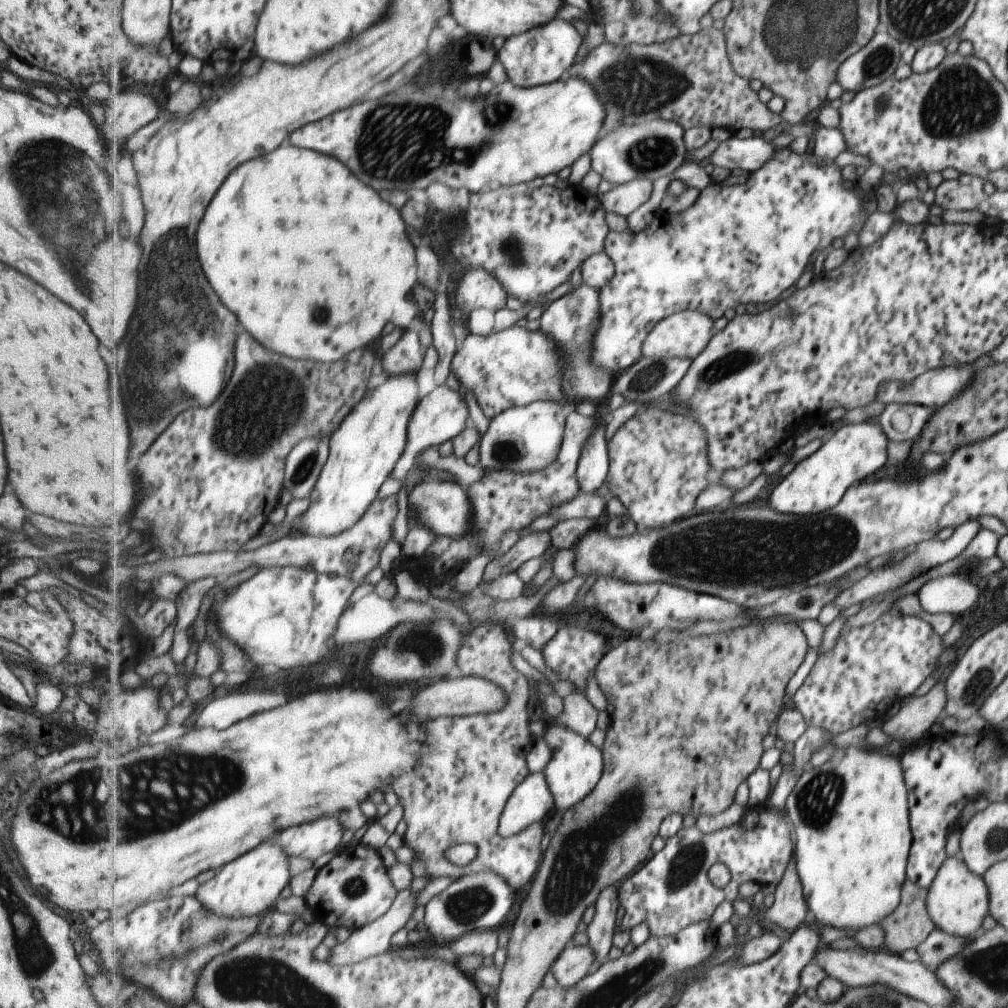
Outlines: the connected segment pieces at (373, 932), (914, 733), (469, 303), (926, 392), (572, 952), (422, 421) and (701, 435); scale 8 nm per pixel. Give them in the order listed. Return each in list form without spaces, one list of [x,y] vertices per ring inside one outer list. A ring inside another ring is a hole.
[[[410,887],[399,891],[394,905],[389,909],[387,914],[384,914],[383,917],[376,920],[373,924],[352,931],[345,942],[336,944],[333,949],[331,949],[331,956],[327,961],[337,966],[345,966],[387,953],[392,948],[391,943],[393,936],[401,929],[409,928],[413,925],[412,918],[415,910],[417,910],[419,892],[420,891],[415,892],[415,890],[411,890]]]
[[[939,681],[926,694],[905,698],[898,704],[897,712],[883,720],[880,729],[894,739],[919,739],[947,704],[944,684]]]
[[[470,269],[461,279],[455,303],[464,314],[470,314],[475,309],[497,312],[507,306],[507,293],[499,280],[487,270]]]
[[[971,366],[939,367],[906,383],[885,381],[879,386],[875,400],[884,405],[911,403],[934,410],[947,404],[961,389],[970,385],[972,372]]]
[[[569,944],[553,963],[551,973],[558,984],[572,987],[594,970],[597,960],[596,952],[589,944],[580,946]]]
[[[445,385],[436,386],[427,396],[420,400],[416,412],[413,413],[412,421],[408,428],[408,445],[406,451],[392,472],[392,478],[405,480],[405,476],[411,472],[413,464],[417,462],[418,456],[429,446],[441,446],[447,440],[453,440],[461,434],[461,430],[470,425],[469,408],[459,396],[459,392],[449,390]]]
[[[647,406],[625,421],[608,442],[610,471],[606,480],[608,490],[625,506],[630,518],[643,528],[661,529],[679,518],[693,514],[700,494],[713,483],[707,480],[712,463],[709,456],[708,432],[690,414],[675,414],[671,410]]]

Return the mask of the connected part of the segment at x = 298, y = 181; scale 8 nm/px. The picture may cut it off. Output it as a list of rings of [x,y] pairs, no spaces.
[[[285,144],[273,154],[265,154],[263,160],[253,160],[241,168],[237,168],[225,186],[221,186],[221,194],[213,198],[213,206],[209,206],[205,214],[205,222],[201,222],[201,230],[197,232],[197,250],[201,254],[201,264],[205,266],[205,274],[209,274],[209,282],[229,310],[241,318],[243,326],[263,344],[273,348],[273,351],[293,357],[294,359],[313,359],[315,361],[335,362],[345,358],[349,352],[365,348],[373,344],[389,324],[395,306],[399,300],[411,292],[417,282],[417,256],[415,246],[407,236],[407,224],[401,212],[383,200],[371,186],[365,186],[341,160],[321,154],[315,150],[295,148],[293,144]]]

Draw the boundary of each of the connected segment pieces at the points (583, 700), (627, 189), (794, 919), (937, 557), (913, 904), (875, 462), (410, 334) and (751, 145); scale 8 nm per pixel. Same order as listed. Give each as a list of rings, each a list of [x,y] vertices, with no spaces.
[[[584,692],[567,695],[564,698],[565,710],[562,716],[553,718],[565,728],[569,727],[584,737],[591,736],[597,730],[599,710],[589,702]]]
[[[635,179],[622,185],[614,186],[608,193],[599,194],[599,202],[606,212],[623,216],[633,214],[639,206],[651,200],[653,181],[649,179]]]
[[[793,852],[781,880],[776,884],[774,900],[771,908],[765,912],[765,917],[787,931],[795,930],[809,920],[808,908],[793,862]]]
[[[969,519],[963,524],[956,526],[947,540],[931,538],[929,542],[921,542],[921,546],[915,546],[915,548],[913,548],[907,556],[903,556],[899,562],[895,562],[895,564],[891,564],[891,566],[887,566],[887,568],[883,568],[883,570],[875,570],[875,572],[871,572],[871,574],[867,573],[863,578],[855,581],[851,587],[843,589],[833,600],[835,606],[837,606],[839,610],[842,610],[853,606],[853,604],[859,604],[859,602],[863,602],[863,600],[867,600],[867,598],[871,598],[871,596],[881,594],[881,592],[889,592],[889,590],[899,588],[901,584],[909,582],[909,580],[915,578],[917,574],[927,572],[929,568],[939,566],[939,564],[943,564],[943,562],[959,556],[979,529],[981,528],[976,524],[976,520]]]
[[[914,882],[901,886],[901,902],[892,914],[879,921],[884,937],[882,944],[894,955],[915,948],[935,928],[925,908],[926,890]]]
[[[865,421],[836,429],[813,454],[795,463],[790,474],[772,490],[768,506],[779,514],[804,516],[832,509],[853,483],[859,483],[883,466],[887,440],[881,429]]]
[[[411,328],[403,334],[403,340],[395,344],[395,348],[383,354],[383,371],[389,375],[403,373],[416,373],[423,366],[425,353],[421,350],[419,334]]]
[[[759,134],[742,140],[730,136],[709,156],[709,162],[729,170],[742,168],[748,173],[754,173],[773,160],[776,152],[775,145],[763,140]]]

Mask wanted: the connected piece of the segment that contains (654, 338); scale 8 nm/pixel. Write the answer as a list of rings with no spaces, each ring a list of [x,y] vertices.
[[[688,310],[668,316],[649,333],[642,346],[643,357],[658,359],[692,359],[693,361],[708,348],[715,336],[713,334],[713,319],[701,311]]]

